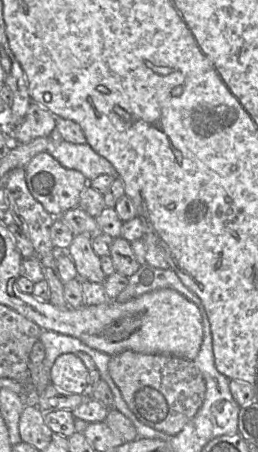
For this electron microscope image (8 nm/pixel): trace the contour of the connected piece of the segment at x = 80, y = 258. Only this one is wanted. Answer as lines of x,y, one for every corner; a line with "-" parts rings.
89,233
76,235
67,252
74,261
78,279
104,283
106,275
102,271
100,256
93,250
92,236

